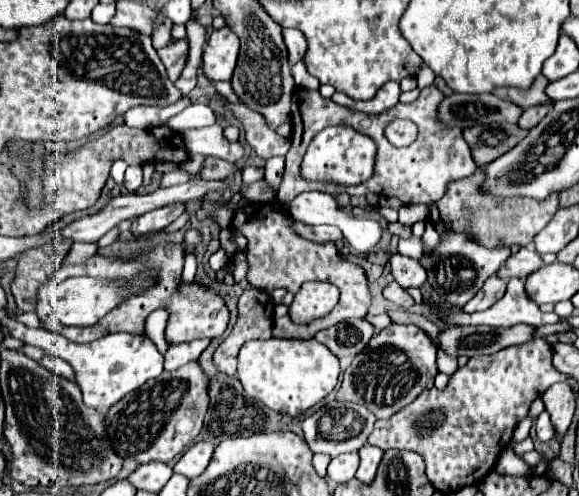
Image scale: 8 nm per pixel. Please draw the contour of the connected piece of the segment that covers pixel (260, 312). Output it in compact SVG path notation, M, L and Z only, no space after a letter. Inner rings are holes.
M262 289L244 291L242 297L238 299L238 321L236 321L232 333L216 349L216 367L220 367L220 371L224 371L230 377L236 375L236 357L238 357L240 347L250 339L272 337L272 317L274 317L274 299L270 293L266 293Z

